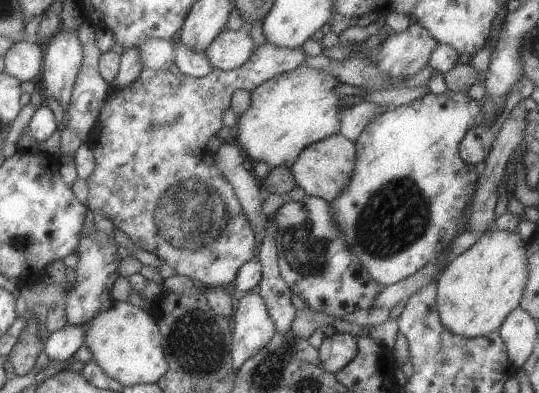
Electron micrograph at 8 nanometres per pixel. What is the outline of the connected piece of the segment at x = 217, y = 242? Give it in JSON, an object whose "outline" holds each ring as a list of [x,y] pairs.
{"outline":[[[265,42],[256,46],[250,58],[238,68],[214,68],[203,77],[143,68],[130,86],[106,95],[86,140],[95,162],[94,170],[85,179],[87,208],[102,212],[132,244],[154,254],[176,274],[190,278],[195,284],[205,289],[234,284],[238,268],[256,258],[257,240],[232,186],[214,163],[204,164],[202,157],[208,154],[206,142],[224,125],[222,114],[230,106],[233,92],[240,89],[250,92],[272,76],[298,68],[304,58],[301,46],[278,48]]]}

